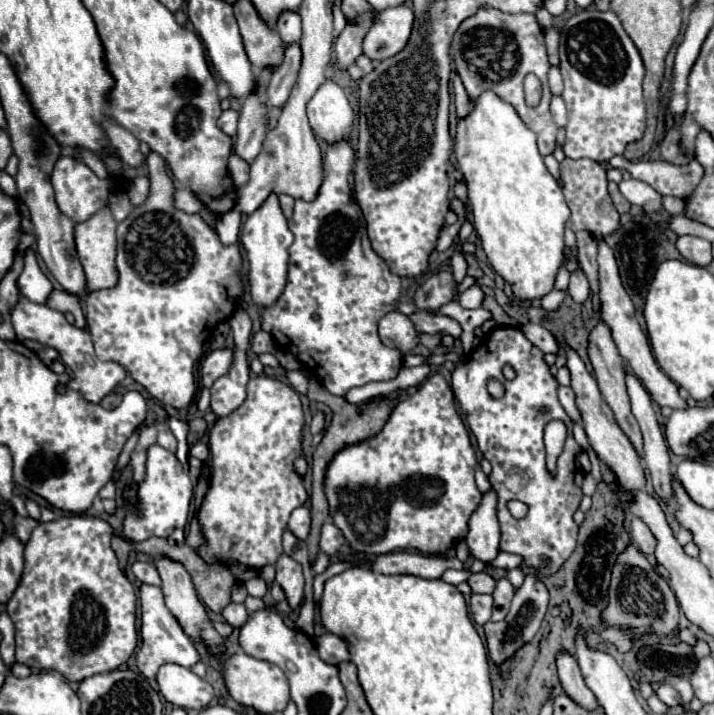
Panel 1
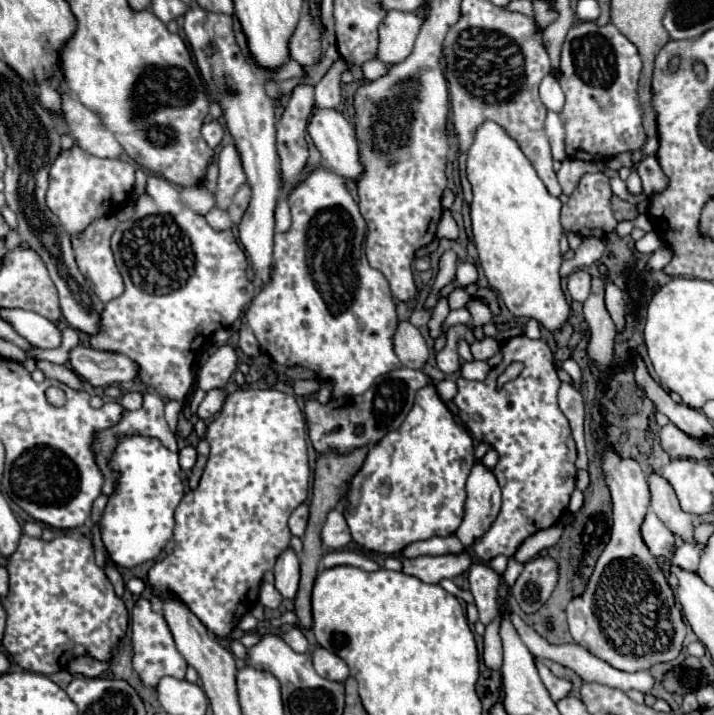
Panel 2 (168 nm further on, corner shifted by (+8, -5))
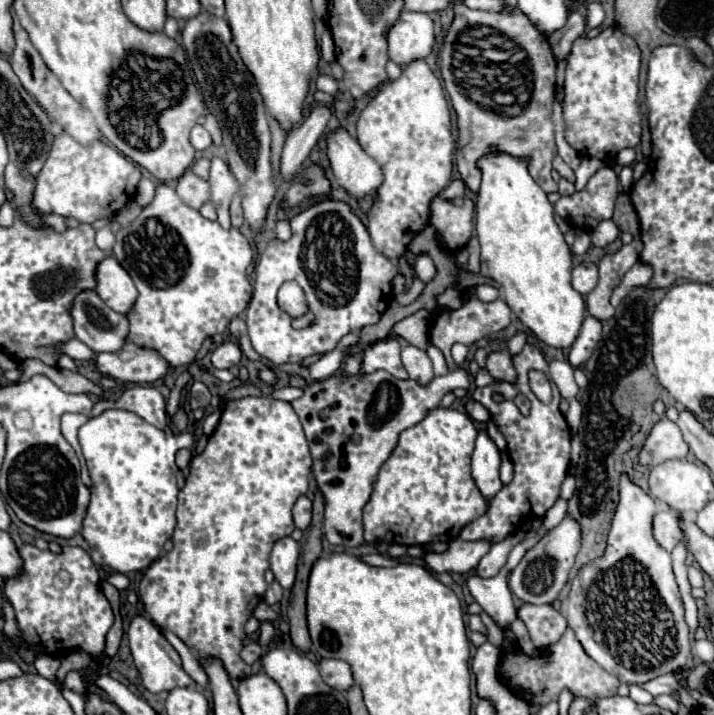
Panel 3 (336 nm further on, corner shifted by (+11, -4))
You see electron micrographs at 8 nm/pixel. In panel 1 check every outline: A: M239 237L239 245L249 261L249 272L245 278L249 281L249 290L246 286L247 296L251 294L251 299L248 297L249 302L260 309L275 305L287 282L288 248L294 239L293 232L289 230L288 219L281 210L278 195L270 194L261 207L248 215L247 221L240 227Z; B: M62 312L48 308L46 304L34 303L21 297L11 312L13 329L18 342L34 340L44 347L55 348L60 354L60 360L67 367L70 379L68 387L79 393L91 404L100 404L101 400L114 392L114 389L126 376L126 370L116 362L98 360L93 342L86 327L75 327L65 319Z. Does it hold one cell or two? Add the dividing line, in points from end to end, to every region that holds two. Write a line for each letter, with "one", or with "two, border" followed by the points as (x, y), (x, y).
A: one
B: one

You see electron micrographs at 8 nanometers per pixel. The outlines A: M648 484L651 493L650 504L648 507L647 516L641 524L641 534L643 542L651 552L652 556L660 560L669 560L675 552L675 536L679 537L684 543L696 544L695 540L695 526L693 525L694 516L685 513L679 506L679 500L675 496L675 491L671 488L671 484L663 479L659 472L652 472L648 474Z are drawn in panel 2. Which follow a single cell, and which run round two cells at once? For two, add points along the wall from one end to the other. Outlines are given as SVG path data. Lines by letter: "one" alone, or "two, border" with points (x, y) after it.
A: two, border (648, 512), (651, 511), (674, 534)

